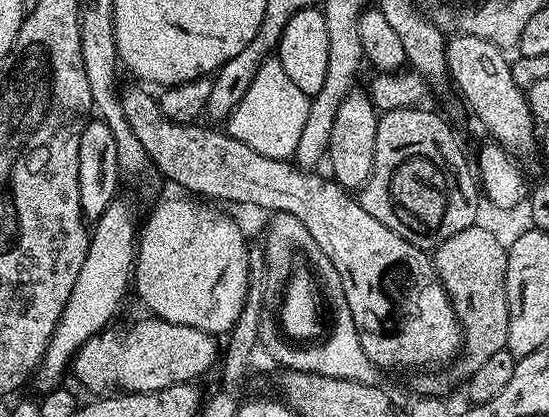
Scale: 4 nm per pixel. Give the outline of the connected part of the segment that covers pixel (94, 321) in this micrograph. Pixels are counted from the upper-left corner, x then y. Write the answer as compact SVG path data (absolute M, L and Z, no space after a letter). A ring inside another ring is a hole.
M124 198L112 200L103 210L101 216L96 217L92 225L89 238L89 249L87 258L83 258L83 270L79 270L79 278L75 278L75 286L71 286L71 298L67 298L67 306L63 308L63 314L53 331L51 342L41 359L41 365L37 367L35 373L35 384L41 387L42 393L50 392L51 389L58 387L62 383L61 375L66 375L71 361L76 356L78 350L87 343L91 336L98 332L104 332L110 327L109 319L117 312L117 307L121 304L121 299L125 296L125 290L131 286L131 277L135 267L135 255L137 252L136 243L138 241L139 224L133 221L133 204Z

